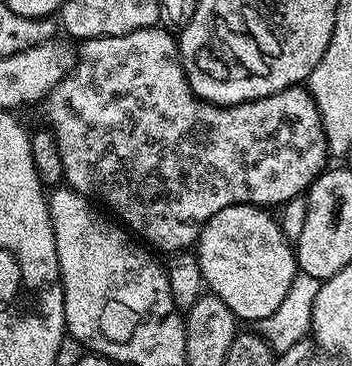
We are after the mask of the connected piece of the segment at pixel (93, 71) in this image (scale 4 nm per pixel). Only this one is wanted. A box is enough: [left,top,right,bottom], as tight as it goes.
[40,25,328,256]

